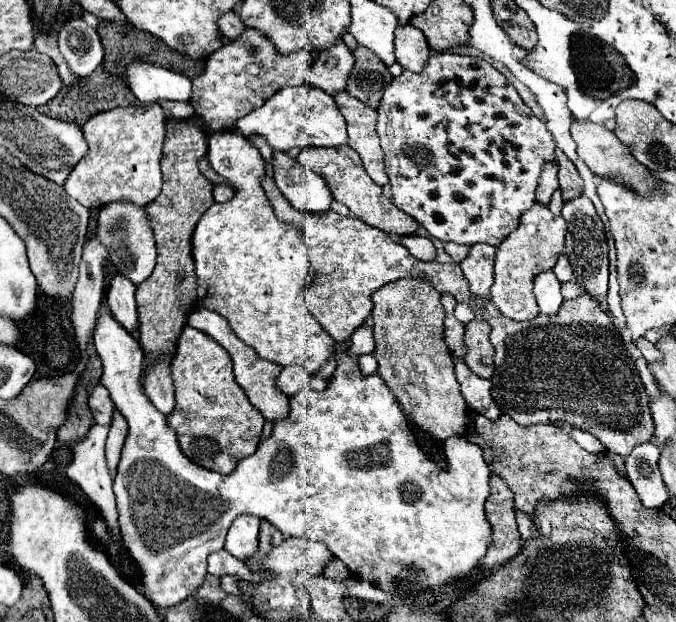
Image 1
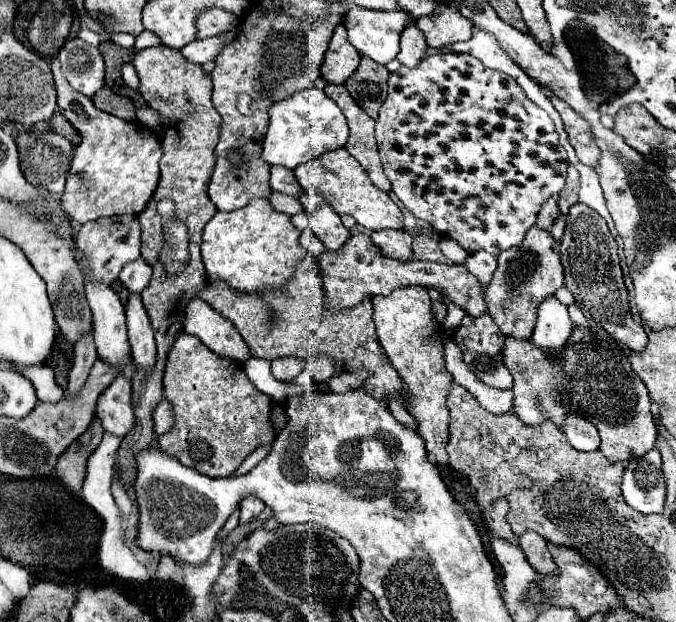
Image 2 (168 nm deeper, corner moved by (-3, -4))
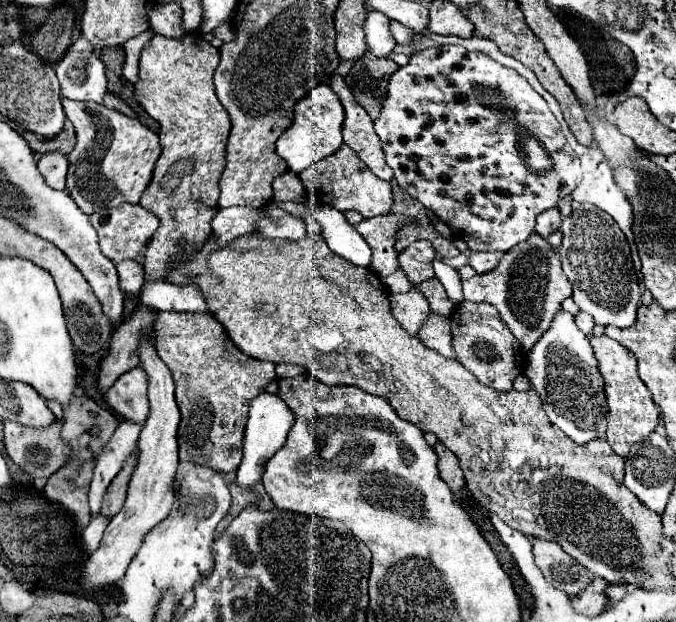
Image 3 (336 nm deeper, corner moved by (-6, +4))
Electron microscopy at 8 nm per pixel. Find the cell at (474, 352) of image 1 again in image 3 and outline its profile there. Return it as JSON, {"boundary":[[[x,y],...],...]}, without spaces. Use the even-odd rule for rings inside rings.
{"boundary":[[[463,301],[451,315],[451,333],[453,333],[453,349],[457,353],[457,361],[471,371],[477,381],[495,389],[495,391],[511,391],[515,377],[523,375],[527,367],[525,351],[507,327],[507,323],[499,317],[499,311],[489,303],[471,303]]]}

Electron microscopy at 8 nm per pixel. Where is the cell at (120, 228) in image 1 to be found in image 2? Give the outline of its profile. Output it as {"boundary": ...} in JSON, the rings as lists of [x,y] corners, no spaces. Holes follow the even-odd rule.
{"boundary":[[[138,257],[136,261],[130,261],[120,271],[120,281],[132,293],[140,293],[150,283],[150,277],[152,277],[152,267],[142,257]]]}

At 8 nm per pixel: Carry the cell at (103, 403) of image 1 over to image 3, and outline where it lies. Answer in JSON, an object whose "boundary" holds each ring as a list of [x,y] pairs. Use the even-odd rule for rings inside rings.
{"boundary":[[[135,367],[123,373],[111,389],[105,393],[105,401],[121,417],[129,421],[145,423],[149,417],[149,399],[147,399],[147,373],[143,367]]]}

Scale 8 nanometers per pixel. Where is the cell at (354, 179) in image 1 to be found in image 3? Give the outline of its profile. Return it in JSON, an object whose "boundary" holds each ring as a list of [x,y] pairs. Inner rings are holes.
{"boundary":[[[343,145],[337,153],[327,157],[325,161],[319,161],[311,165],[307,171],[303,171],[301,181],[307,191],[307,203],[311,207],[329,205],[339,211],[359,211],[363,217],[375,217],[375,215],[387,215],[393,205],[391,185],[379,177],[375,177],[367,165],[357,157],[355,151],[351,151],[347,145]]]}

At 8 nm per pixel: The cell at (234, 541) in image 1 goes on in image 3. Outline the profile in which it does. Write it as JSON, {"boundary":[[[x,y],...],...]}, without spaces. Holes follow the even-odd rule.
{"boundary":[[[261,393],[251,401],[249,419],[247,419],[247,427],[245,427],[245,439],[243,439],[243,461],[235,473],[237,475],[235,481],[239,485],[251,487],[257,481],[261,481],[265,463],[285,445],[291,425],[293,425],[293,413],[291,413],[291,409],[287,409],[287,405],[279,397],[275,397],[271,393]]]}

